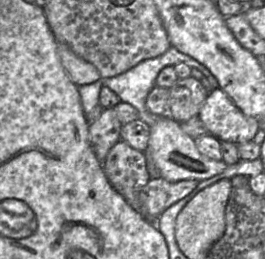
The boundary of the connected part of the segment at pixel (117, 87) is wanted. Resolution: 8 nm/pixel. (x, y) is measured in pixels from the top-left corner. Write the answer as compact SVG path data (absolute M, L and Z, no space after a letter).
M170 46L164 54L141 61L122 74L99 80L103 80L103 86L111 89L120 98L121 102L135 107L138 111L138 118L151 127L160 116L147 110L146 98L155 86L159 72L166 66L175 66L181 62L202 72L213 89L220 88L218 80L207 67L190 56L179 52L173 46Z

